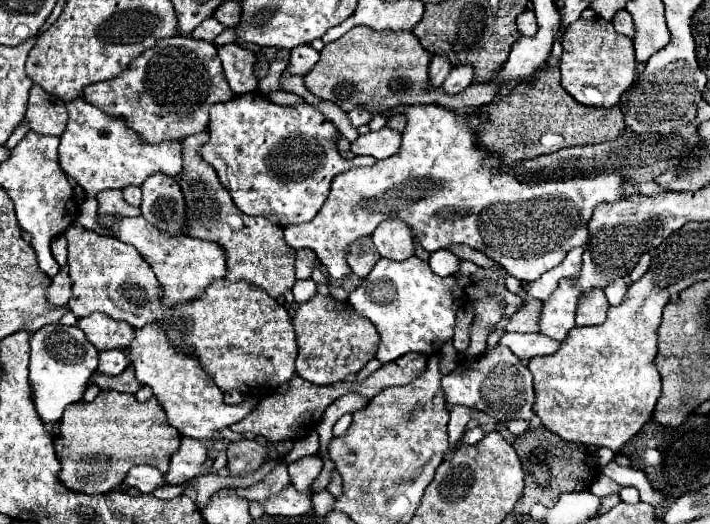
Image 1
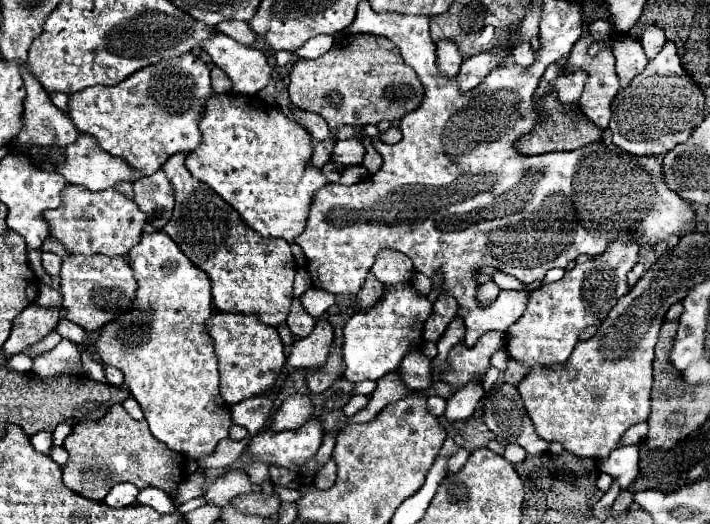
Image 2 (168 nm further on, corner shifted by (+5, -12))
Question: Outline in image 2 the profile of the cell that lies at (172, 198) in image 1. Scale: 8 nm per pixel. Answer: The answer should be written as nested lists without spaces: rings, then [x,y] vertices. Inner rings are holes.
[[[162,170],[152,176],[140,178],[134,182],[134,202],[140,206],[144,214],[148,214],[148,222],[154,228],[164,228],[172,216],[174,208],[174,188],[170,186],[166,174]]]

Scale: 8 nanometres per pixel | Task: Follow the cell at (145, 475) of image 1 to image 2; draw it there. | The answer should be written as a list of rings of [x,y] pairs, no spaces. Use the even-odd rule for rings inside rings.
[[[124,482],[124,484],[116,484],[108,496],[104,498],[104,502],[110,506],[110,508],[122,508],[122,506],[130,506],[136,502],[136,496],[138,496],[138,488],[130,482]]]

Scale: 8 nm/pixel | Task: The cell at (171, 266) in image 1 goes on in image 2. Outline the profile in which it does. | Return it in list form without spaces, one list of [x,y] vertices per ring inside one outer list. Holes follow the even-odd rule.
[[[152,232],[152,234],[144,234],[142,240],[130,250],[128,254],[130,258],[130,266],[134,270],[134,278],[136,278],[136,284],[138,284],[138,290],[136,290],[136,298],[132,302],[132,308],[128,312],[124,312],[122,316],[116,316],[110,324],[106,324],[106,328],[100,328],[98,330],[98,340],[94,344],[94,352],[100,356],[102,364],[106,366],[114,366],[118,370],[122,370],[124,374],[124,384],[128,386],[130,394],[136,398],[136,402],[140,404],[142,412],[144,412],[144,418],[148,420],[150,424],[150,432],[160,440],[164,442],[170,450],[174,452],[180,452],[184,456],[190,456],[190,458],[202,458],[202,456],[208,456],[212,454],[212,450],[216,448],[216,444],[224,438],[228,438],[228,428],[232,426],[232,418],[230,418],[230,406],[220,398],[220,392],[218,392],[218,360],[216,360],[216,354],[214,354],[214,346],[212,346],[212,340],[208,336],[208,330],[206,330],[206,322],[210,320],[212,316],[212,296],[210,296],[210,280],[208,276],[204,276],[206,272],[202,272],[200,268],[194,268],[194,264],[190,264],[190,260],[186,260],[186,256],[182,256],[180,248],[174,244],[174,240],[170,240],[170,236],[166,236],[166,232]]]

